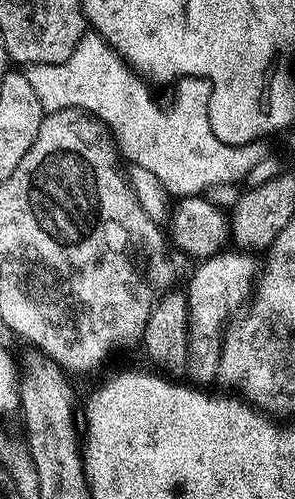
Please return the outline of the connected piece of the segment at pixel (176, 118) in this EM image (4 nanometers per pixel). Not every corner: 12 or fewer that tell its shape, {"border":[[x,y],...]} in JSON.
{"border":[[98,34],[31,66],[43,111],[83,110],[170,196],[241,183],[266,142],[210,127],[210,82],[170,111]]}

